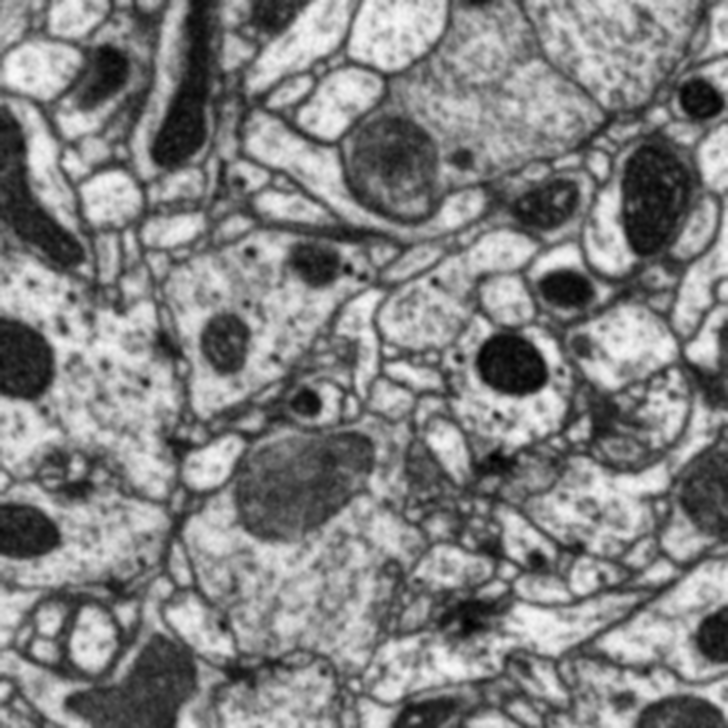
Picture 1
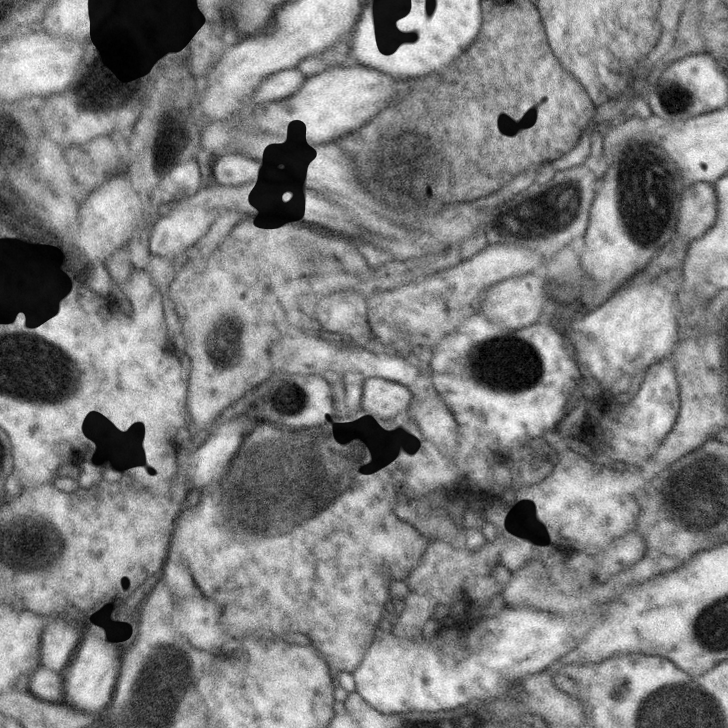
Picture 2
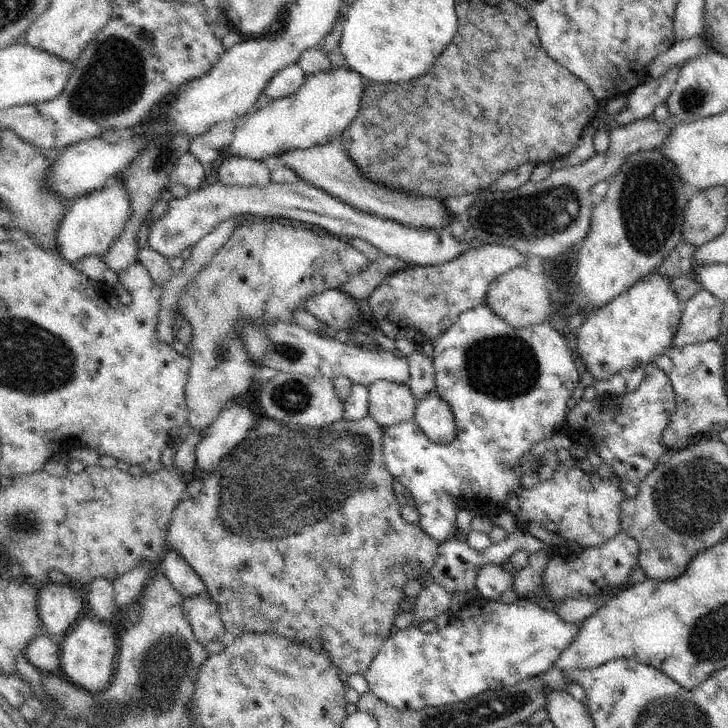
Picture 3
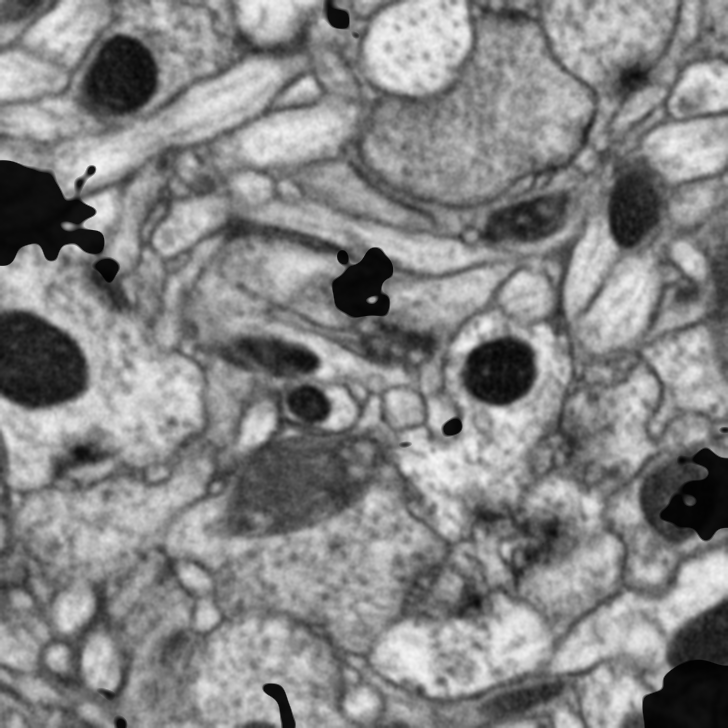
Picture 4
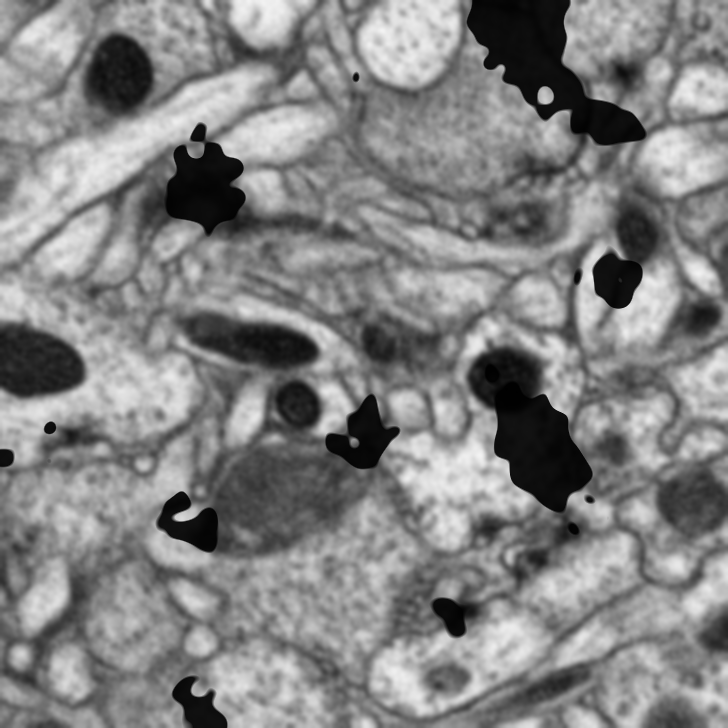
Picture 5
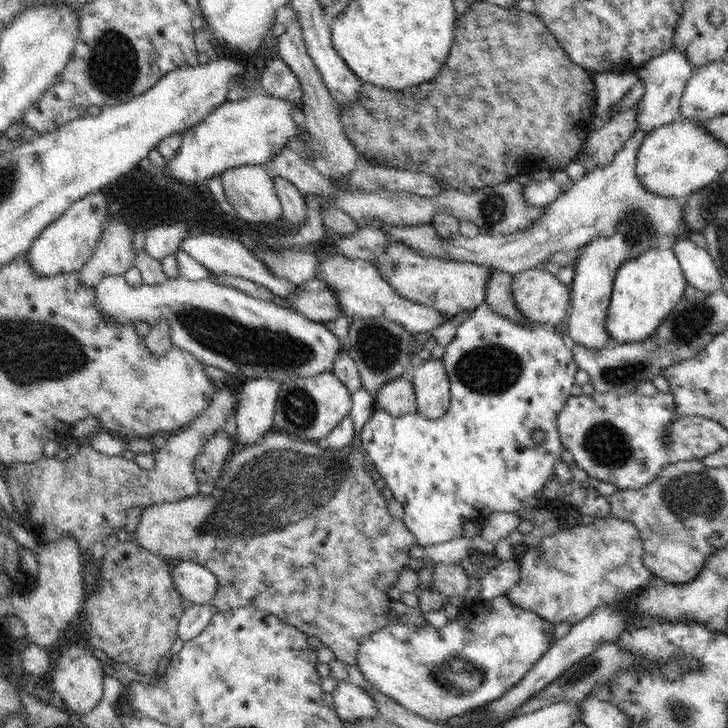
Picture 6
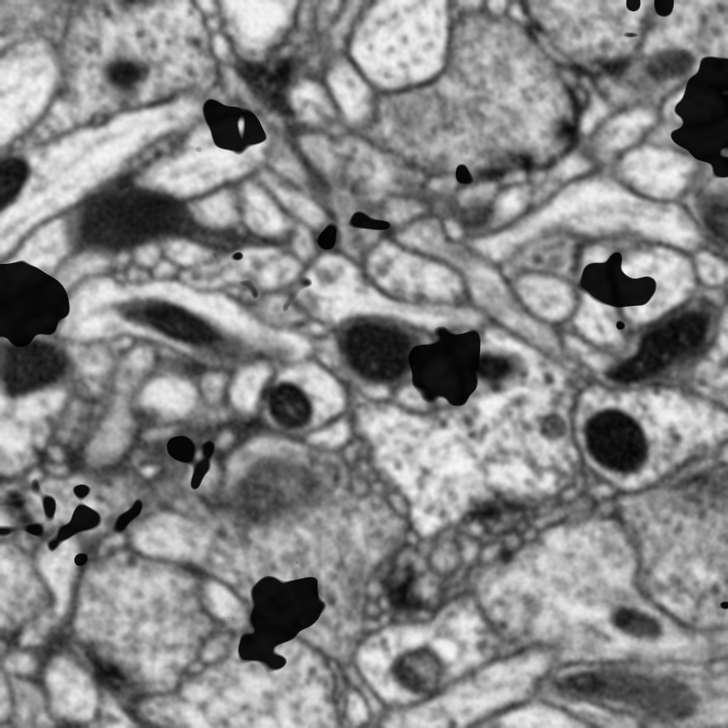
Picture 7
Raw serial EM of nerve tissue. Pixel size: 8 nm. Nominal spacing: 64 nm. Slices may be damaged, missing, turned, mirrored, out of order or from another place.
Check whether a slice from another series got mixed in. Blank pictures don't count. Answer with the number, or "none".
none

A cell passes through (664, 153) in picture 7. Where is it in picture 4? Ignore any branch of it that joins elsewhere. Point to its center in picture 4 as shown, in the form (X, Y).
(698, 149)

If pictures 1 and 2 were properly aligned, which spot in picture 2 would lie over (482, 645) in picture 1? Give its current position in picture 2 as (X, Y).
(476, 668)

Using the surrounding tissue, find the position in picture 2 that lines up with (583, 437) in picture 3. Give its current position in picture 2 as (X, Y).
(586, 435)

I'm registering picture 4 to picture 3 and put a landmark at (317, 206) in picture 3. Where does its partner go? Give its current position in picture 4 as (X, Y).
(319, 220)

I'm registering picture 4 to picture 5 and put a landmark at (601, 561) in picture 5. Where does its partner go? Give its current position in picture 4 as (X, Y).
(587, 563)

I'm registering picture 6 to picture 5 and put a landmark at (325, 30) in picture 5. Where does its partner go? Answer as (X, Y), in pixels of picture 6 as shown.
(298, 22)

